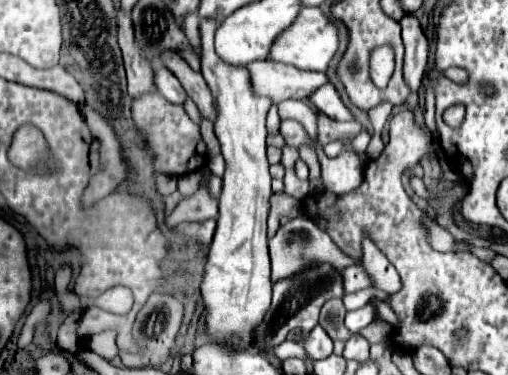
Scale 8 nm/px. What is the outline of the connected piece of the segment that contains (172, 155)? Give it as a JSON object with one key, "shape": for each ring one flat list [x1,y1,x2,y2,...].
{"shape":[[149,91,149,93,135,97,133,119,141,127,141,131,147,135,149,147,155,153,155,171,157,173,183,175,183,173,191,173,191,171,199,169,201,165,205,165,207,159,203,159,203,161,197,159,199,157,197,149,199,149,199,143,203,141,201,133,199,133,199,125,195,121,191,121,191,117,185,113,183,105,169,103,167,99,159,97,159,93]]}

